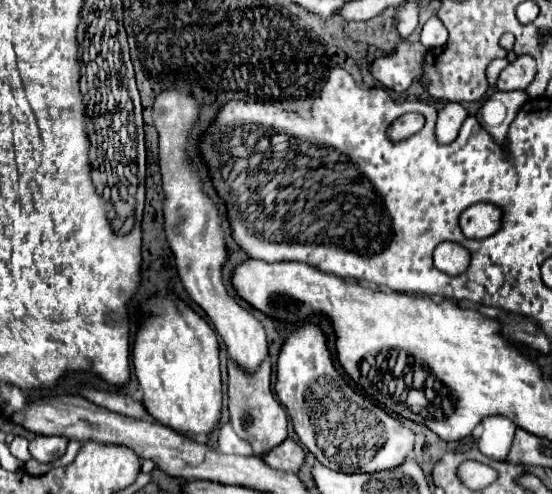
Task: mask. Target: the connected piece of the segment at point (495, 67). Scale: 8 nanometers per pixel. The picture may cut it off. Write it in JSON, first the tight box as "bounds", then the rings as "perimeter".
{"bounds":[486,59,508,87],"perimeter":[[[496,59],[496,61],[492,61],[492,63],[488,65],[486,75],[488,75],[488,83],[490,83],[490,87],[494,87],[498,73],[500,73],[500,71],[502,71],[506,65],[508,65],[508,61],[506,61],[506,59]]]}

